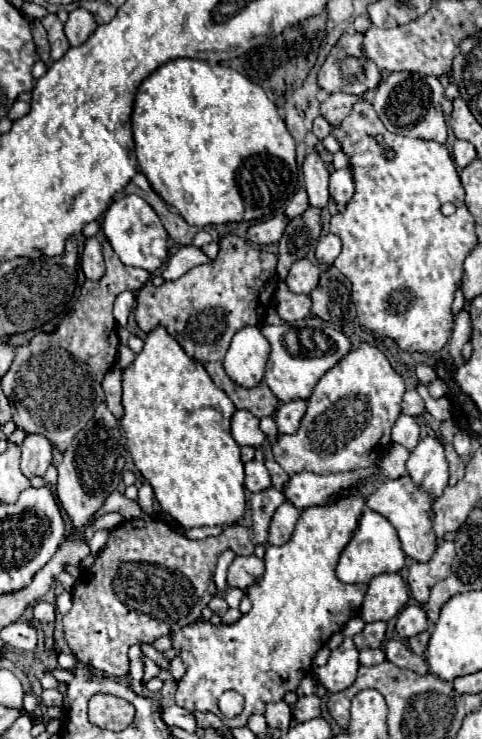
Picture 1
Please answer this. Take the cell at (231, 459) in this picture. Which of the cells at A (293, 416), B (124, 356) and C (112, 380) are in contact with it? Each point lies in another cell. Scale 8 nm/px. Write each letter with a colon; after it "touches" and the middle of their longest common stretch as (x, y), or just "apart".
A: apart
B: touches (131, 363)
C: touches (121, 395)

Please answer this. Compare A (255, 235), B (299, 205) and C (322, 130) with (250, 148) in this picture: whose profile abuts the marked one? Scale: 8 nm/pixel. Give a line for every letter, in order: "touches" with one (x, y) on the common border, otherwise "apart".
A: touches (269, 217)
B: touches (290, 198)
C: apart

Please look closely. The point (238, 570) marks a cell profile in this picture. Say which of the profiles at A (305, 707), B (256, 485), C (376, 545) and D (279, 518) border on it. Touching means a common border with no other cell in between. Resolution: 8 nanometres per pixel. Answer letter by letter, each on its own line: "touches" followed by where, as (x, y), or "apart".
A: apart
B: apart
C: apart
D: apart

